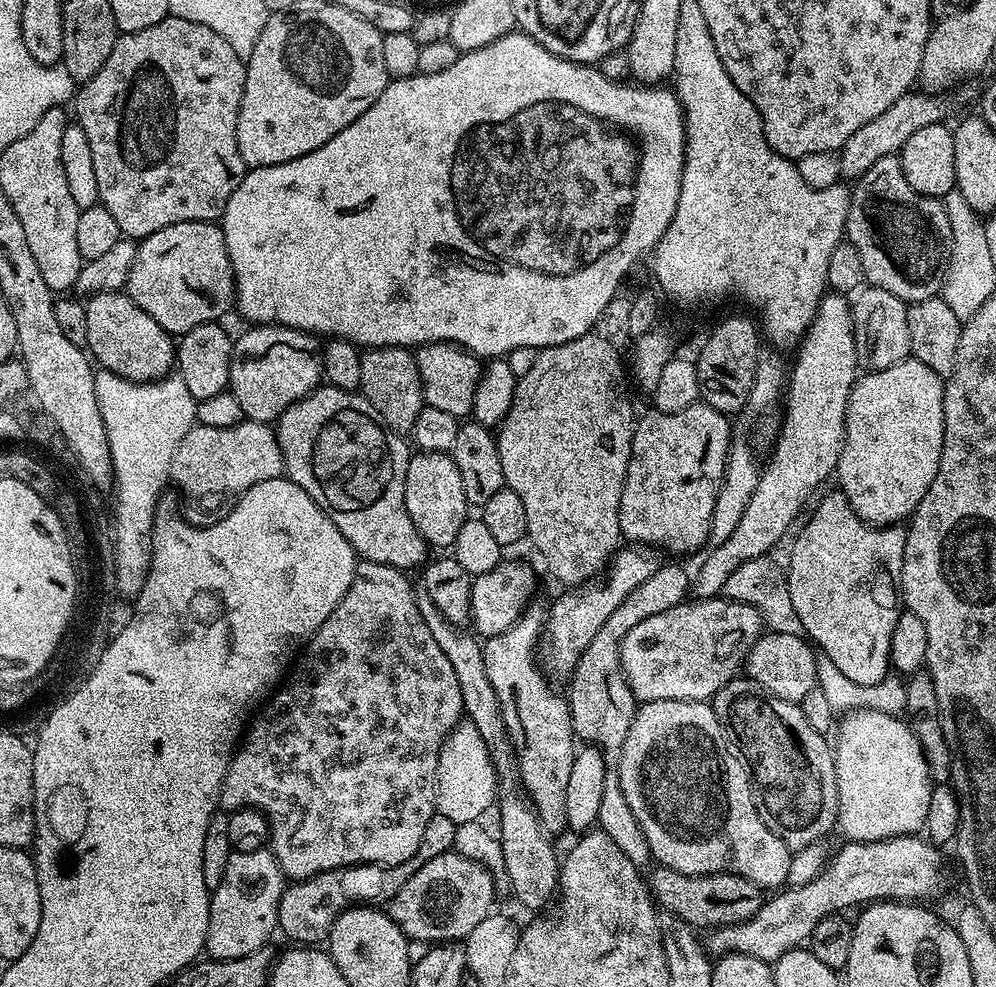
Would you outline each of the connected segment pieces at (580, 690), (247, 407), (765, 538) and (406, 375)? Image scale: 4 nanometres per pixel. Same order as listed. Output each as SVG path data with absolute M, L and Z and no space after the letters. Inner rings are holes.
M665 563L650 578L646 578L642 586L633 590L630 598L626 598L626 602L622 602L622 606L618 606L610 618L606 618L606 626L594 634L592 648L595 650L584 652L582 658L578 658L578 666L572 671L567 685L566 699L577 741L595 746L605 754L619 753L620 747L626 742L626 734L634 722L638 707L636 696L632 693L620 664L620 644L638 622L683 604L689 592L690 572L676 564Z
M261 324L247 330L235 337L232 346L228 388L247 419L272 424L291 404L316 391L324 376L322 344L311 332L281 324Z
M826 294L820 299L816 317L800 341L796 354L796 365L791 365L786 381L786 399L782 404L784 421L780 424L780 437L772 448L772 457L769 458L768 464L766 460L763 465L758 486L754 486L754 494L750 494L750 502L746 505L738 526L734 526L734 534L726 538L726 542L715 545L711 549L713 552L703 560L697 574L695 572L693 575L692 592L697 599L717 597L723 591L727 578L730 578L730 574L738 566L743 562L750 562L750 558L769 555L773 551L771 548L791 530L792 523L799 518L804 503L815 494L816 487L827 476L831 477L835 473L836 463L844 445L846 406L852 387L856 385L860 368L854 342L852 306L847 295Z
M400 347L365 349L361 353L360 380L361 395L382 414L388 428L400 435L409 435L425 405L415 355L409 349Z

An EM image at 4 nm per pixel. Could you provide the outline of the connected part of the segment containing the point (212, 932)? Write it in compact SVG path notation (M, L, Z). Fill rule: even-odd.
M267 847L232 850L222 882L210 892L210 922L204 952L213 960L243 958L269 943L278 928L278 902L286 887L284 871Z

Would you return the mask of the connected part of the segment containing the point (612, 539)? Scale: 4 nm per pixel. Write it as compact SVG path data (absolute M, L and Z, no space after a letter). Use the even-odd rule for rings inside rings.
M595 334L539 349L534 370L517 379L514 402L495 433L505 485L522 498L526 509L527 539L540 551L549 574L564 584L560 586L597 579L622 544L618 510L630 462L634 415L628 397L630 380L620 355L621 349Z

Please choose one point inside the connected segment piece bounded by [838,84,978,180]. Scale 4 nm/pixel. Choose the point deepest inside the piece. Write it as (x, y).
(884, 136)

